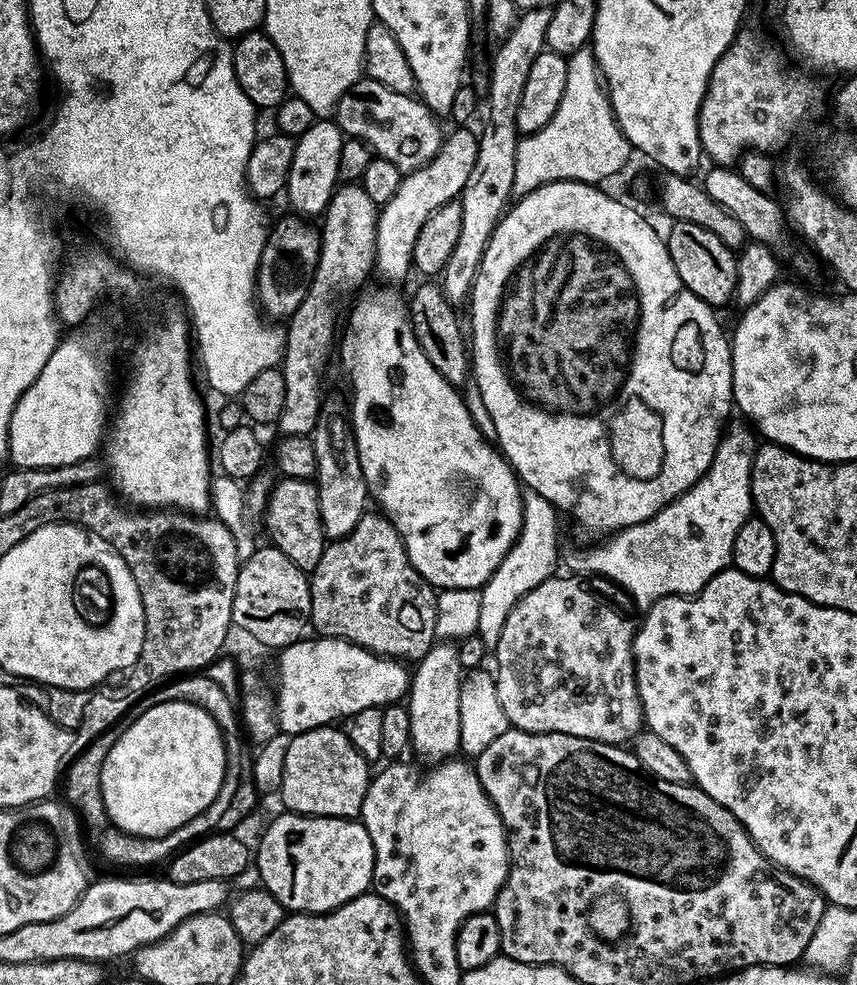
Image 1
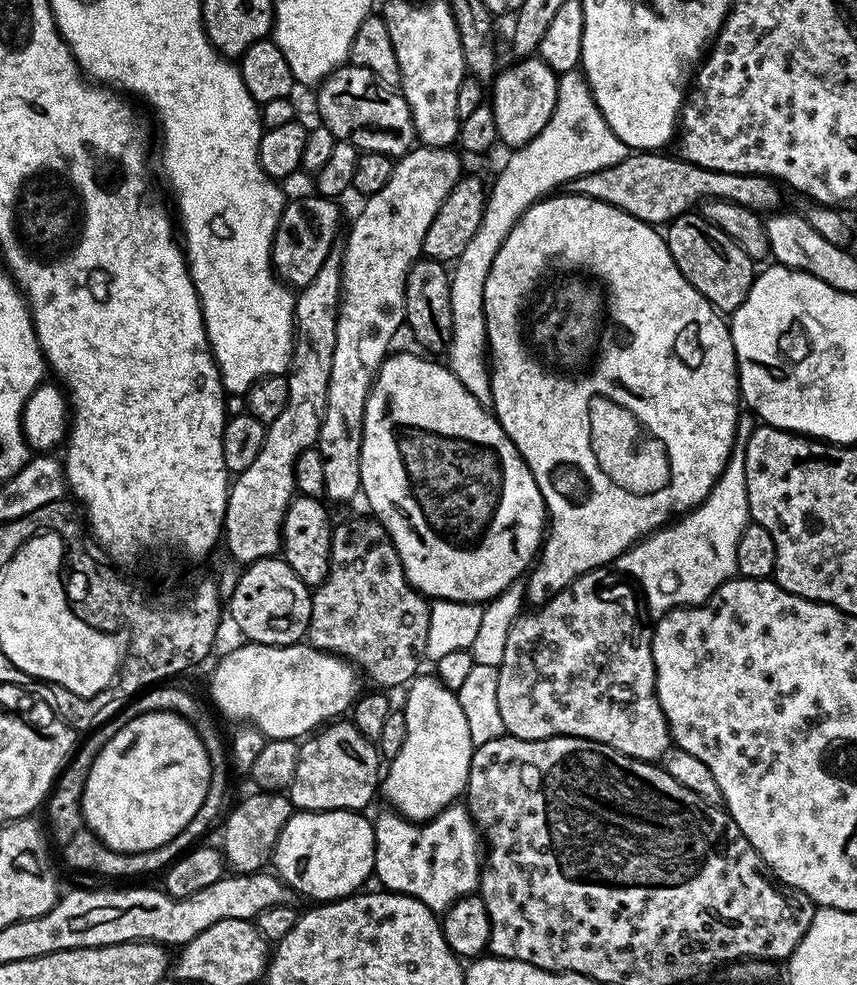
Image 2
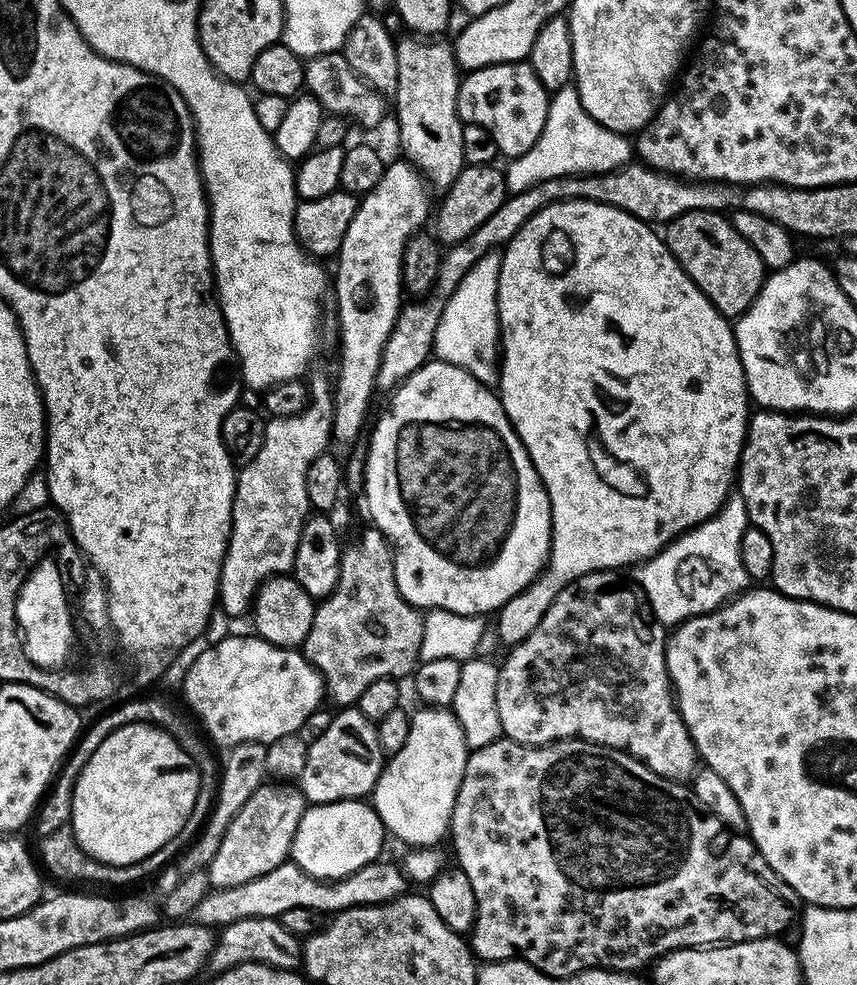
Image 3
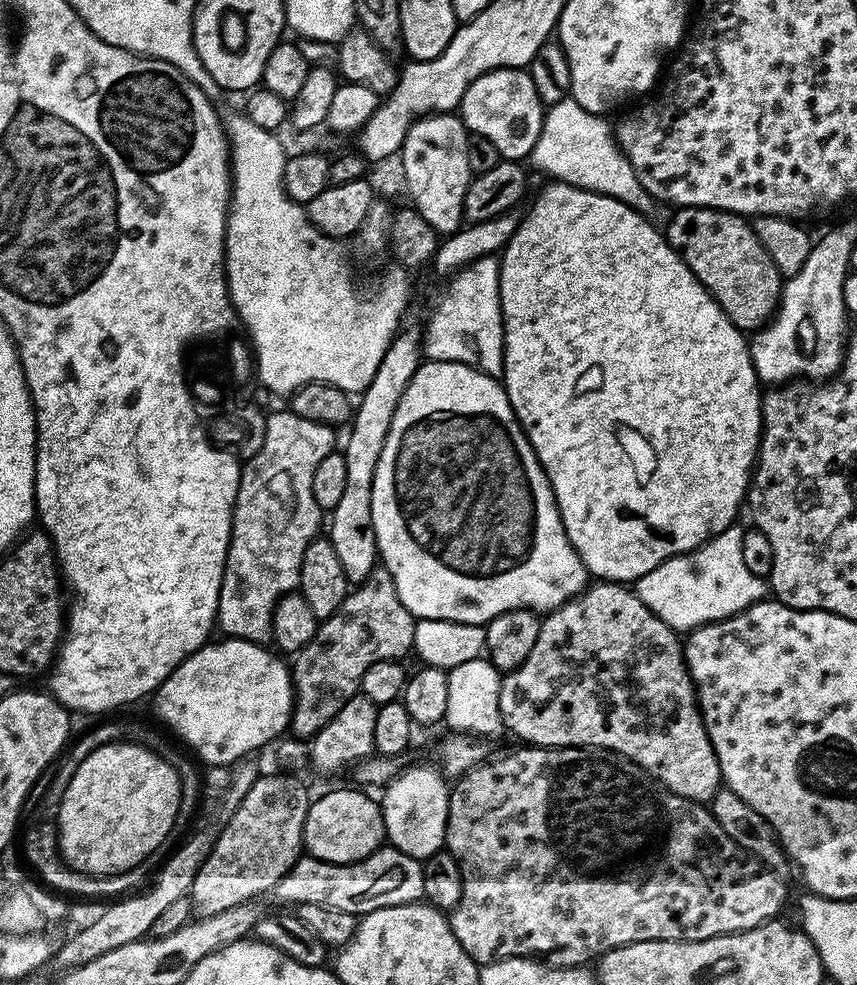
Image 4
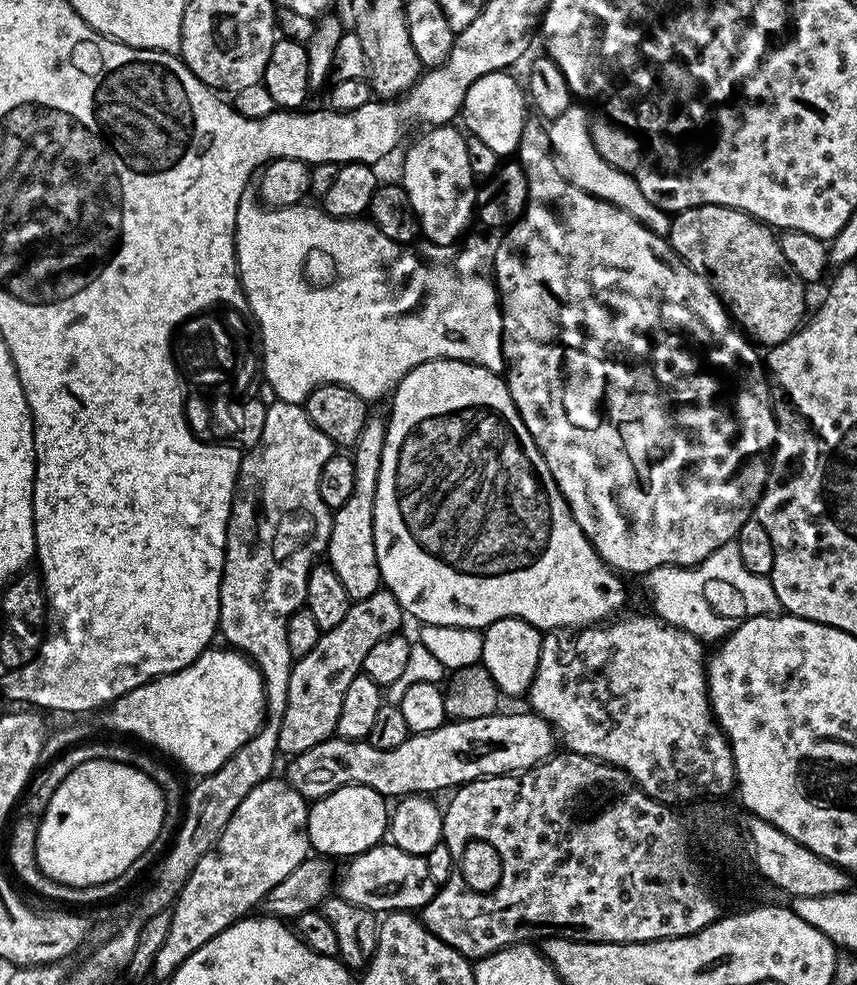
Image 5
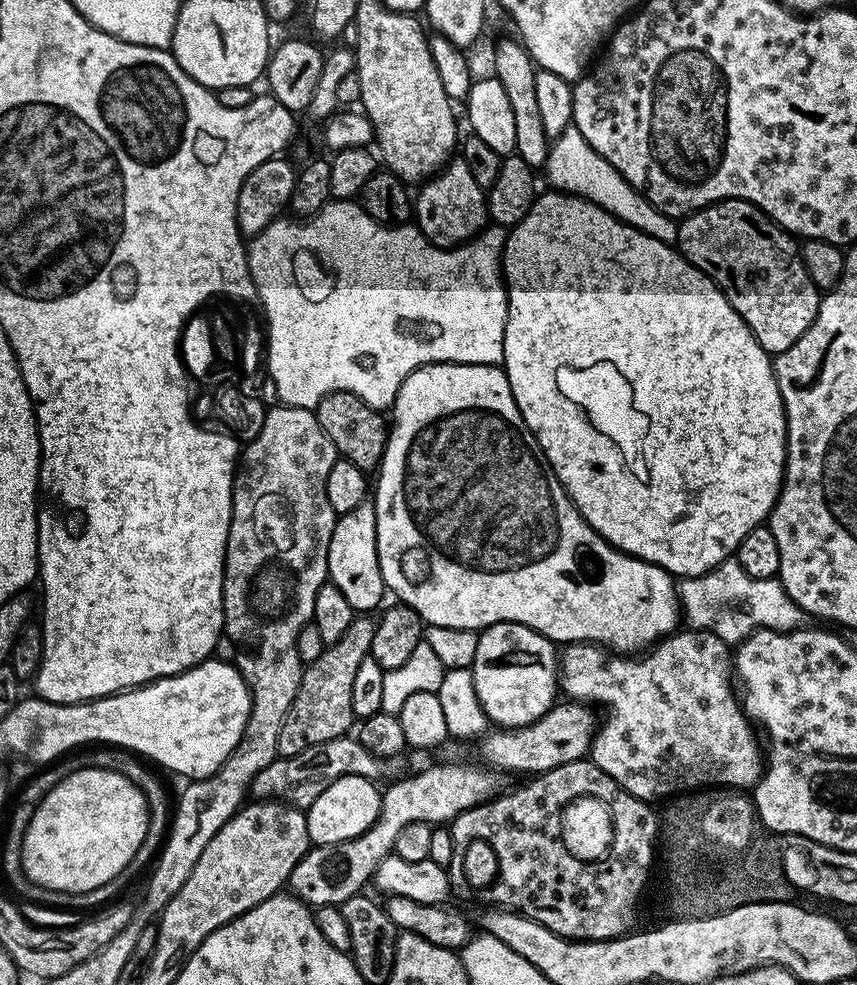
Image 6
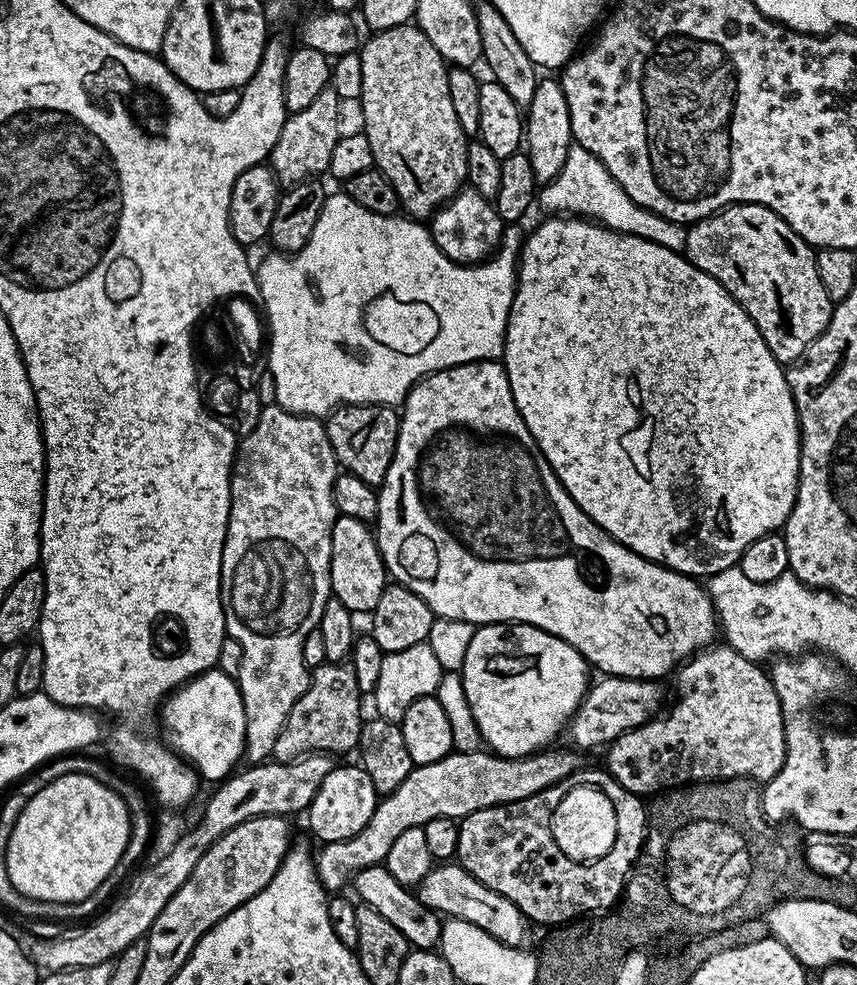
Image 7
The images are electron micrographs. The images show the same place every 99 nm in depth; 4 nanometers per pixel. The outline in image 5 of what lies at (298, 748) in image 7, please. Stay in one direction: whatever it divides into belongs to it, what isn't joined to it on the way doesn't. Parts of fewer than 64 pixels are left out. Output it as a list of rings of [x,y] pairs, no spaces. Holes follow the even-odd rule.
[[[387,590],[375,592],[370,598],[352,601],[346,618],[342,618],[334,630],[321,632],[310,654],[295,657],[290,670],[290,690],[286,690],[286,714],[282,714],[282,730],[278,730],[278,753],[291,758],[336,736],[346,686],[361,675],[366,654],[370,654],[382,638],[397,635],[403,620],[406,613],[394,594]]]

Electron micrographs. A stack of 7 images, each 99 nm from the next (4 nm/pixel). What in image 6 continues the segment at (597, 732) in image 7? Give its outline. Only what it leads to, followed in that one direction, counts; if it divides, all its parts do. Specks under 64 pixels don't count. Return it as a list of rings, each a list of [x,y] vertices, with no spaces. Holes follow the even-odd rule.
[[[557,702],[542,718],[521,728],[489,730],[479,737],[475,759],[481,765],[501,773],[528,772],[539,774],[549,772],[558,766],[566,766],[575,760],[583,760],[592,751],[592,740],[596,737],[598,716],[591,707],[579,702]]]

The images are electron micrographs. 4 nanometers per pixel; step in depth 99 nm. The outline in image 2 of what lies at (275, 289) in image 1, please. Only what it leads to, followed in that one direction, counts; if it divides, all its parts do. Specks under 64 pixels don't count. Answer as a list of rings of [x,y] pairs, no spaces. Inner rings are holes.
[[[319,194],[289,199],[282,210],[272,243],[272,263],[279,279],[293,289],[305,288],[322,270],[322,262],[337,247],[336,235],[340,232],[340,208],[335,199]]]

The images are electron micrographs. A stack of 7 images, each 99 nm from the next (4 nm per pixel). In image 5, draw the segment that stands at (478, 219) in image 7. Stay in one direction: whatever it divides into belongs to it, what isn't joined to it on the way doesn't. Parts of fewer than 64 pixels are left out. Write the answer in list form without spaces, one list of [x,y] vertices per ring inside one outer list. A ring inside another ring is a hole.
[[[432,126],[424,132],[405,151],[404,189],[410,198],[412,213],[418,218],[423,239],[432,246],[452,246],[465,235],[471,224],[474,224],[476,211],[476,193],[478,181],[470,170],[470,154],[466,150],[468,136],[456,126]]]

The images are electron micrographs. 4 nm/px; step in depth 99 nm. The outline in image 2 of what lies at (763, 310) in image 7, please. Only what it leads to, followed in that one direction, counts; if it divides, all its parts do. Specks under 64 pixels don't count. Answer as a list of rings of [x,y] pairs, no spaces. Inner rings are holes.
[[[695,211],[674,218],[666,228],[668,249],[686,282],[690,282],[721,314],[731,314],[750,294],[754,279],[754,261],[718,226]]]

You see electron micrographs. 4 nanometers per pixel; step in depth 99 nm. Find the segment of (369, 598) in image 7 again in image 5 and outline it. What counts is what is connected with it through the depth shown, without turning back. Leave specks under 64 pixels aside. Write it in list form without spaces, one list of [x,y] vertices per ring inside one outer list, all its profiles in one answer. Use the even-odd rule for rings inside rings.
[[[369,415],[362,434],[358,434],[350,455],[354,462],[354,494],[350,494],[346,506],[332,513],[332,529],[328,539],[326,562],[338,574],[346,594],[351,600],[370,598],[370,594],[381,591],[382,581],[378,554],[374,546],[374,498],[378,490],[378,470],[382,470],[382,450],[388,429],[385,417]]]

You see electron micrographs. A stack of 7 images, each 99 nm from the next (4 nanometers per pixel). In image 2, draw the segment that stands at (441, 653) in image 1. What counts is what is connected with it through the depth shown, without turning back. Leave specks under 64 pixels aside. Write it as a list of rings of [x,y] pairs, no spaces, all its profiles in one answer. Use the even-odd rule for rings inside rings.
[[[434,674],[424,675],[417,675],[416,679],[407,685],[408,697],[402,705],[406,718],[406,742],[402,742],[402,750],[398,750],[398,754],[387,765],[382,776],[382,796],[384,792],[385,798],[392,803],[389,805],[401,816],[417,822],[433,820],[441,810],[449,808],[465,795],[474,751],[466,714],[462,714],[462,706],[455,691],[445,686]]]

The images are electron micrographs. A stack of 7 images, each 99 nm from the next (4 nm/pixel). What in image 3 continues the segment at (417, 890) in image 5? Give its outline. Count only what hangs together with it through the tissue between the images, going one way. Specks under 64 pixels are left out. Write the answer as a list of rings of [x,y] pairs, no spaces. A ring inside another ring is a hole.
[[[285,862],[274,866],[270,874],[262,874],[262,878],[250,878],[250,882],[242,882],[242,886],[209,891],[208,896],[202,898],[202,902],[196,907],[194,920],[198,924],[223,926],[239,920],[267,916],[284,918],[287,912],[292,914],[299,908],[309,908],[321,914],[335,914],[367,904],[385,904],[388,900],[405,895],[407,888],[404,887],[409,887],[410,881],[399,863],[384,863],[367,864],[362,866],[362,870],[343,876],[341,880],[319,880],[306,874],[296,864]]]

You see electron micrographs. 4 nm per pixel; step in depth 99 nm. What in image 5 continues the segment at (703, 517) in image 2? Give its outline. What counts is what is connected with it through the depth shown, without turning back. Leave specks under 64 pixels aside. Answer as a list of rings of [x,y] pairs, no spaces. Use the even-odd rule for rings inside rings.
[[[735,542],[714,550],[710,558],[692,568],[675,568],[673,564],[664,564],[647,573],[646,580],[652,604],[656,607],[653,608],[655,615],[667,624],[700,637],[704,642],[723,640],[749,616],[770,616],[781,611],[771,579],[750,574],[750,570],[742,566]]]

